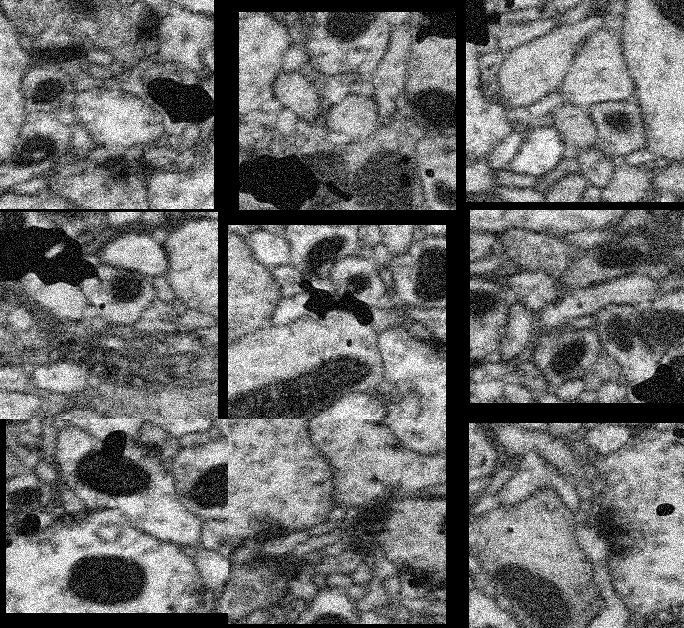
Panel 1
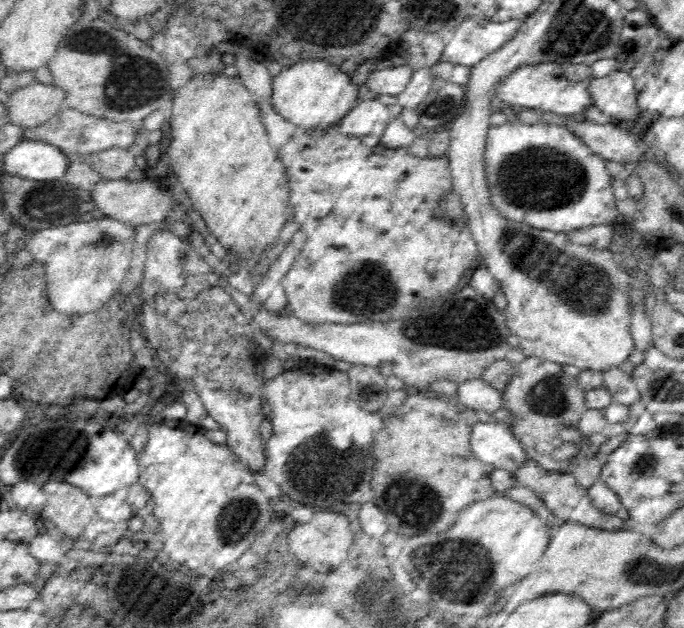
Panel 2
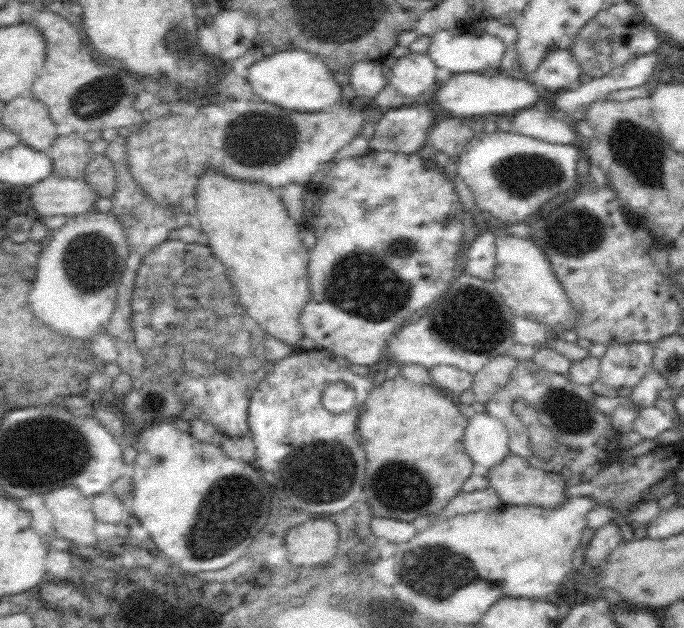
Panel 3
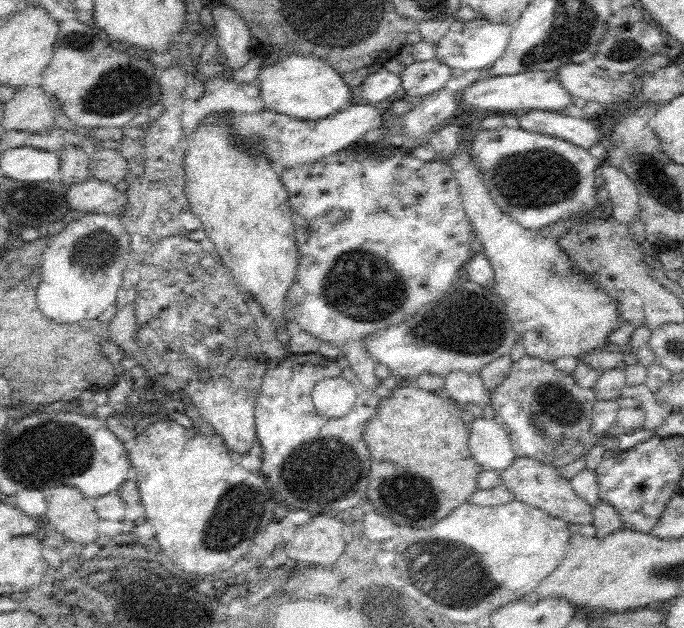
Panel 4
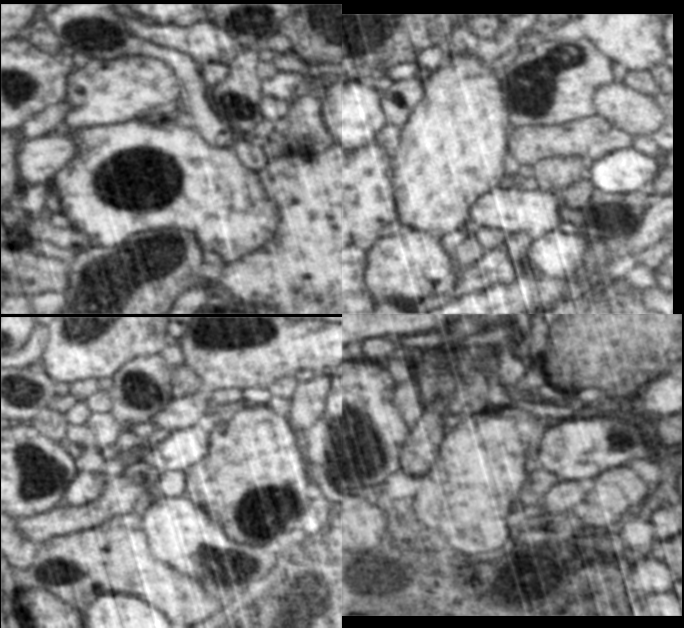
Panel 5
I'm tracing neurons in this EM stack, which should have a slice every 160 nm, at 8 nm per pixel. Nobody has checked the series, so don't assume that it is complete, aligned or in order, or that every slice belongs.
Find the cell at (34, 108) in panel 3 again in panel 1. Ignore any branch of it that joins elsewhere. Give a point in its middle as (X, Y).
(529, 72)

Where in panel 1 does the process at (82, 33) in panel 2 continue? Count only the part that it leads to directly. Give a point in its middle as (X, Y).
(599, 74)

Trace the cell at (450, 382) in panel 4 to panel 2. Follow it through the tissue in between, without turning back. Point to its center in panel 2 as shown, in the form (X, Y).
(476, 394)

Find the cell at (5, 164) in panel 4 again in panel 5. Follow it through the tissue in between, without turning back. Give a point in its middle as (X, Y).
(623, 171)

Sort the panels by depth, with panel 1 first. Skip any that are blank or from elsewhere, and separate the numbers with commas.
1, 5, 2, 4, 3

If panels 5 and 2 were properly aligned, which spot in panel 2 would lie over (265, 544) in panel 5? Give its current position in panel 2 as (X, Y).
(419, 541)

